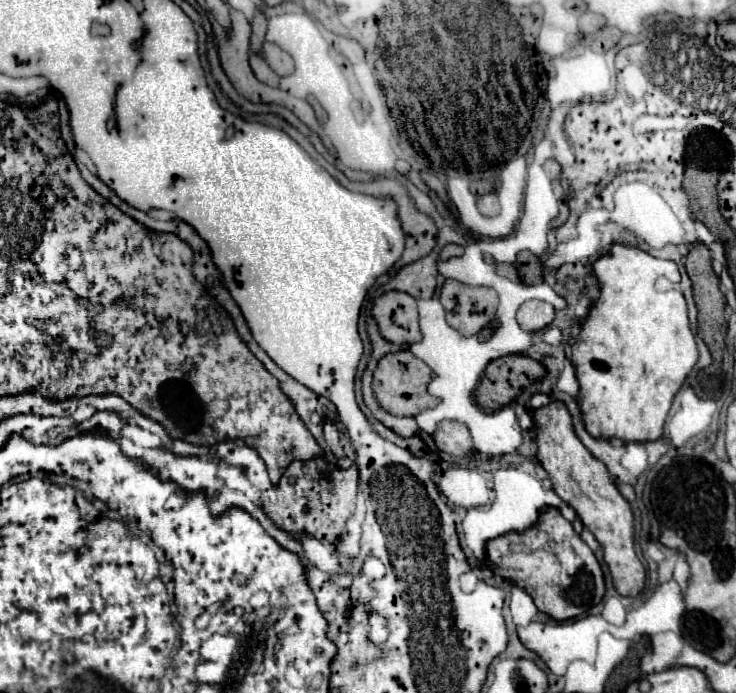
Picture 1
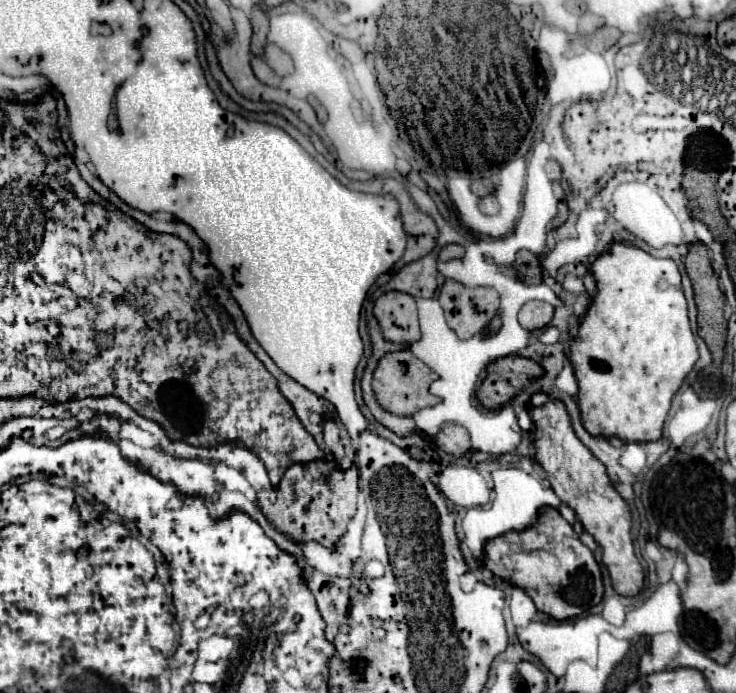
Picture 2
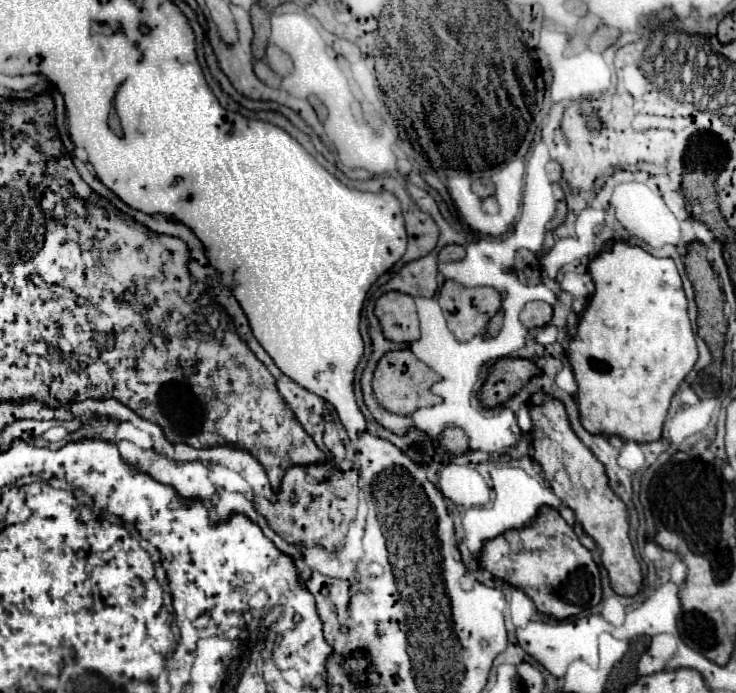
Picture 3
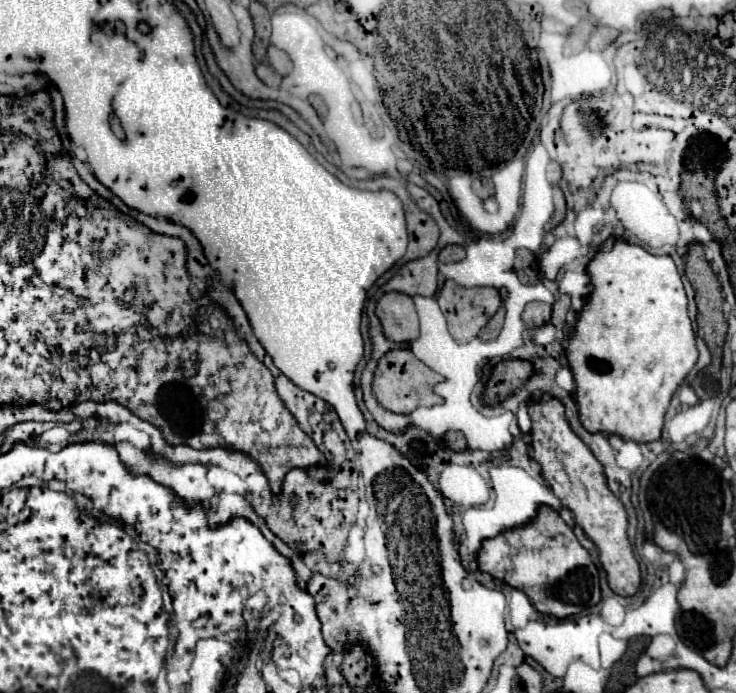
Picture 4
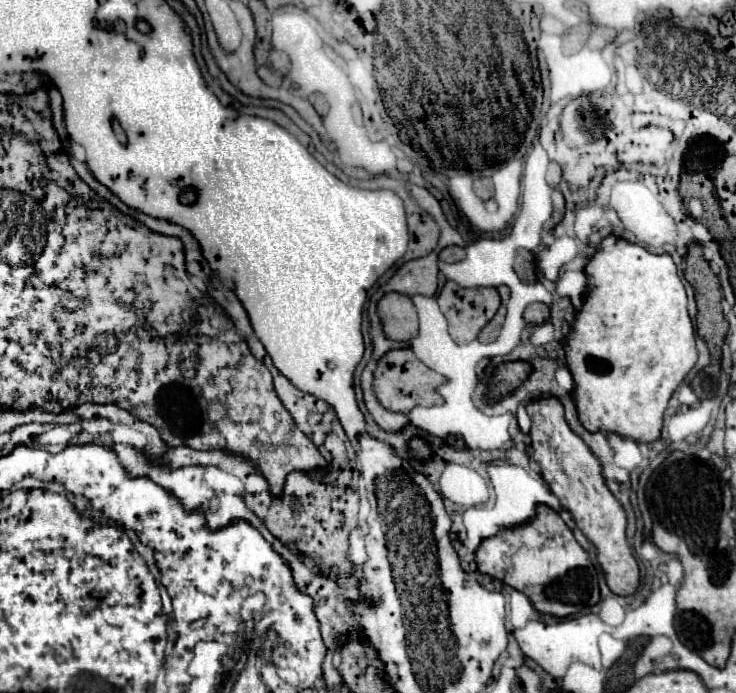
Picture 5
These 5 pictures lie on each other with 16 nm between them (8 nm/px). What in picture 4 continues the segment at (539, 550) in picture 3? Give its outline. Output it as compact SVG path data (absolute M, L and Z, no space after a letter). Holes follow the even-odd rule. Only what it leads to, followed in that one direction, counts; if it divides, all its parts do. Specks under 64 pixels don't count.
M540 506L532 522L484 540L476 554L476 562L482 572L522 590L542 614L566 618L600 602L598 570L590 554L578 544L574 532L560 514L548 506Z

